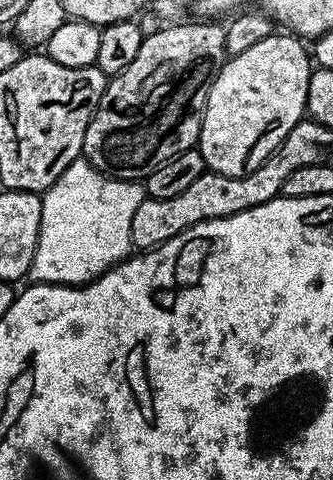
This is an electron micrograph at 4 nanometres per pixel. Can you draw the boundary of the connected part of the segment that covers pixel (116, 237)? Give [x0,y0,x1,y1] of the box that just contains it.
[28,159,146,285]

